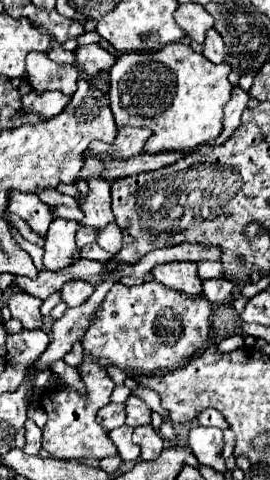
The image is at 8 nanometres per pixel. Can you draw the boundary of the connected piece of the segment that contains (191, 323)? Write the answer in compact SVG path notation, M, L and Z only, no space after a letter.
M157 281L137 287L115 283L101 305L101 315L97 315L81 343L85 353L97 361L113 363L131 373L151 375L157 371L175 371L207 347L211 331L209 315L211 303L205 297L189 297Z

